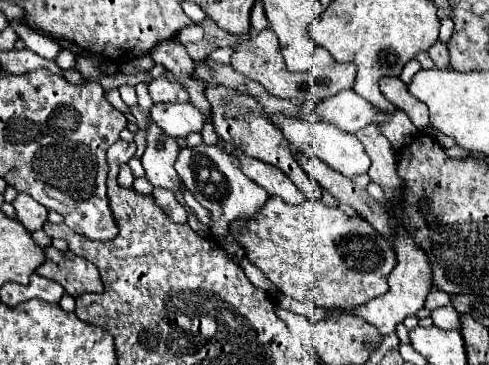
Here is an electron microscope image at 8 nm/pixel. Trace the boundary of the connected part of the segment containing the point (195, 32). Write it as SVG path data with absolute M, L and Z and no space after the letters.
M193 24L193 26L187 26L183 30L179 30L177 34L177 40L181 44L189 44L189 42L199 42L203 38L203 28L199 24Z

